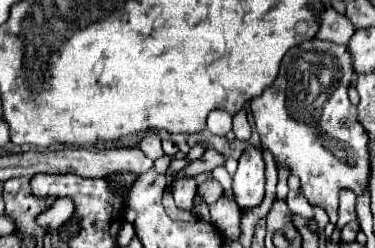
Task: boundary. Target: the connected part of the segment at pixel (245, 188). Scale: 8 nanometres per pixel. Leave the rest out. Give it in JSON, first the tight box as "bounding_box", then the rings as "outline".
{"bounding_box":[232,146,266,208],"outline":[[[248,146],[238,160],[238,170],[232,182],[236,204],[240,208],[252,208],[262,202],[264,182],[266,182],[264,170],[266,170],[266,164],[262,158],[262,148]]]}

